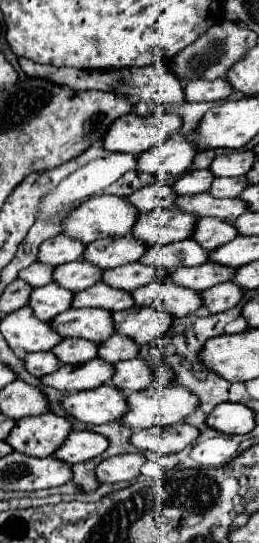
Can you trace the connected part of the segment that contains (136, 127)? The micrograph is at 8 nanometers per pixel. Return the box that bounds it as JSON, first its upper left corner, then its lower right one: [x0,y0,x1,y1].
[104,111,182,153]

